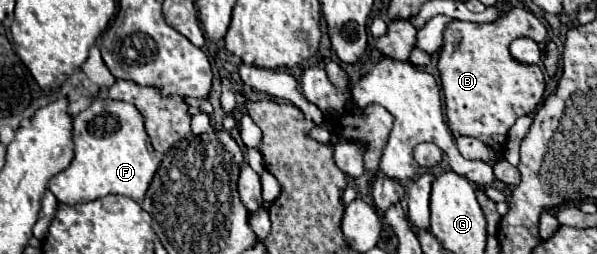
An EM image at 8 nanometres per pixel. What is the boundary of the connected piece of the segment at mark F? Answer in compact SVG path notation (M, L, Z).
M96 98L74 118L74 160L50 180L48 190L58 202L68 206L98 200L108 194L122 194L140 202L156 170L158 160L144 130L144 118L136 106L120 100Z

